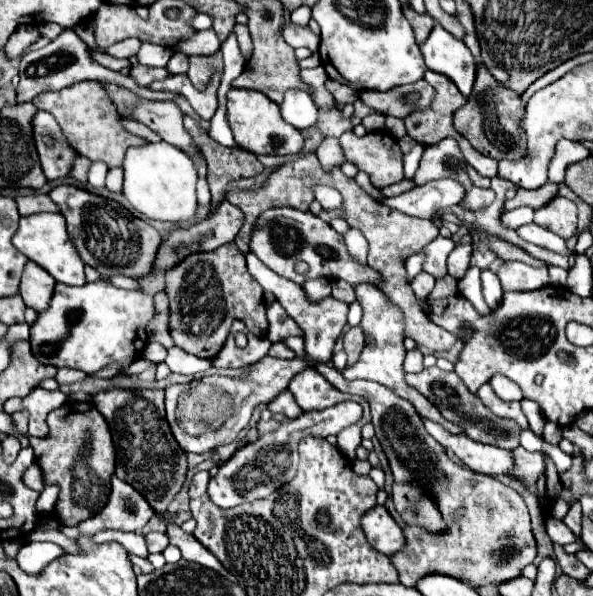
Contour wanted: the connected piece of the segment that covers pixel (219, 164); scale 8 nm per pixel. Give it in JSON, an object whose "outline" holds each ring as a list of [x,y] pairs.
{"outline":[[[183,116],[183,124],[207,160],[207,182],[215,200],[213,208],[217,208],[223,200],[223,190],[231,180],[259,176],[263,172],[263,164],[253,152],[217,144],[213,138],[209,138],[207,130],[203,130],[199,122],[189,116]]]}

